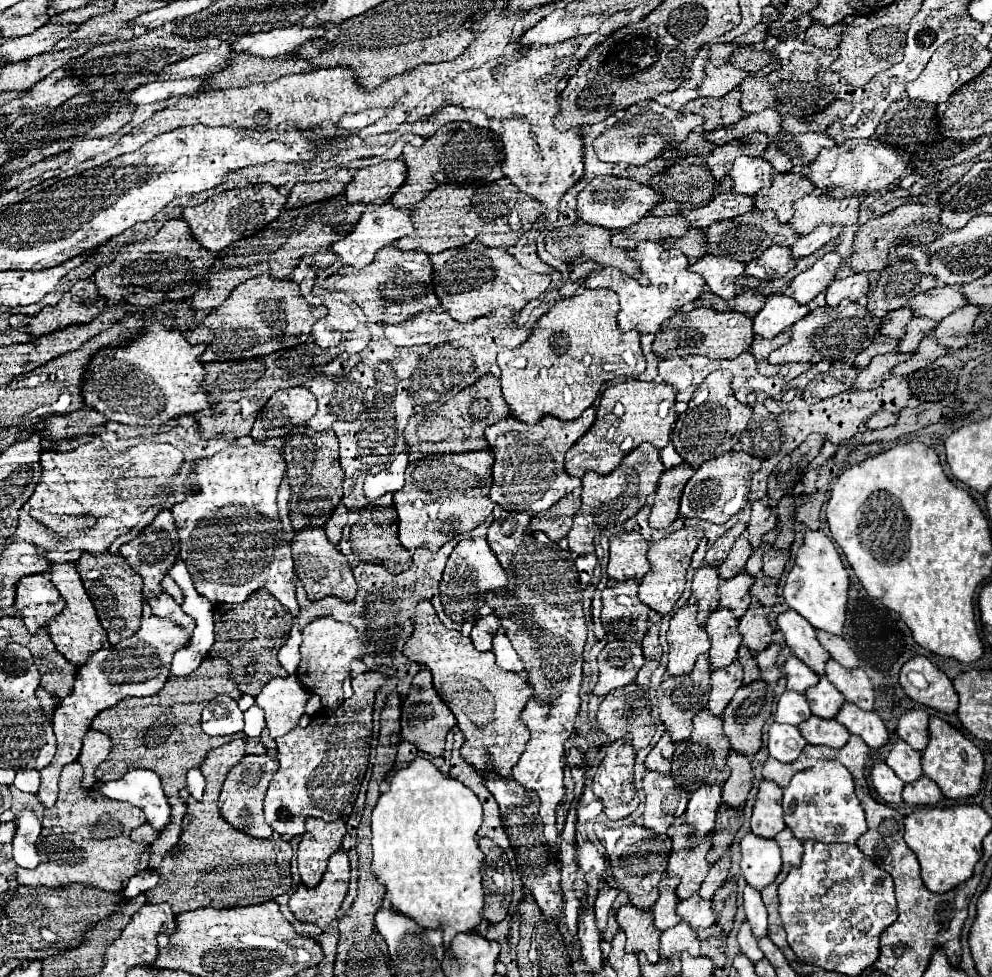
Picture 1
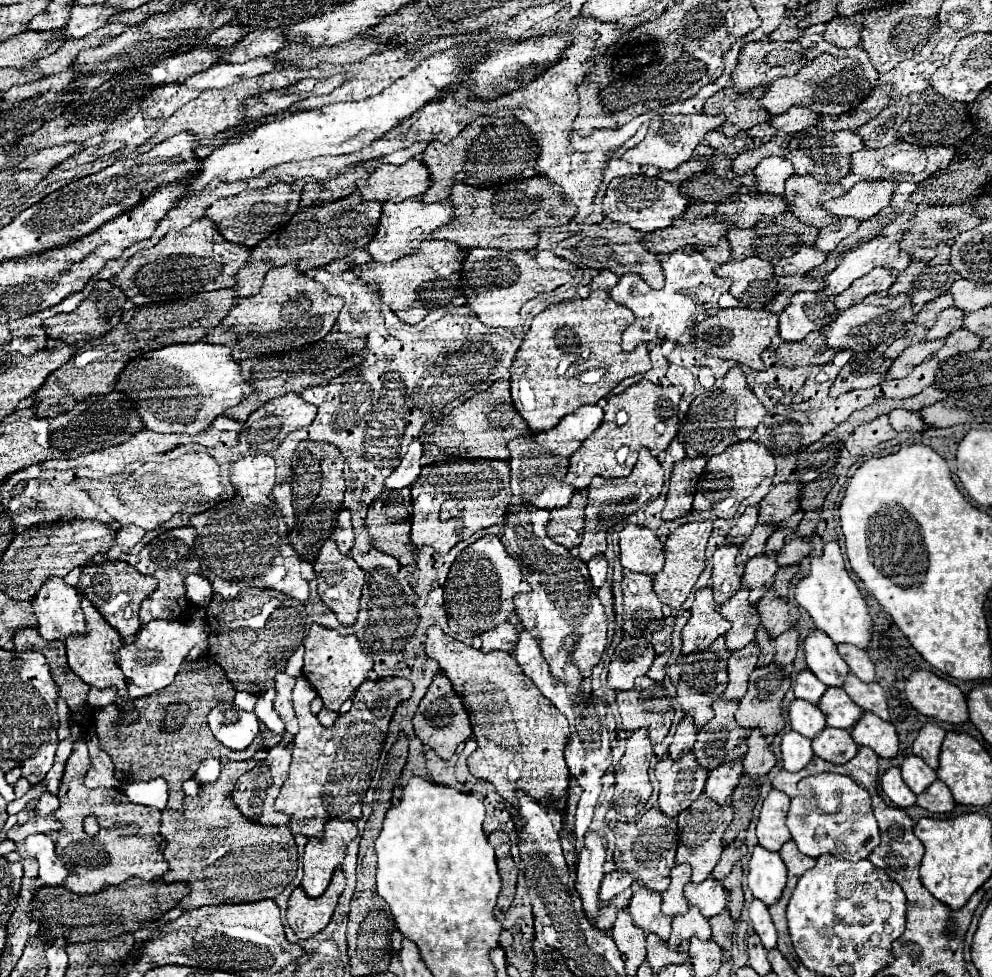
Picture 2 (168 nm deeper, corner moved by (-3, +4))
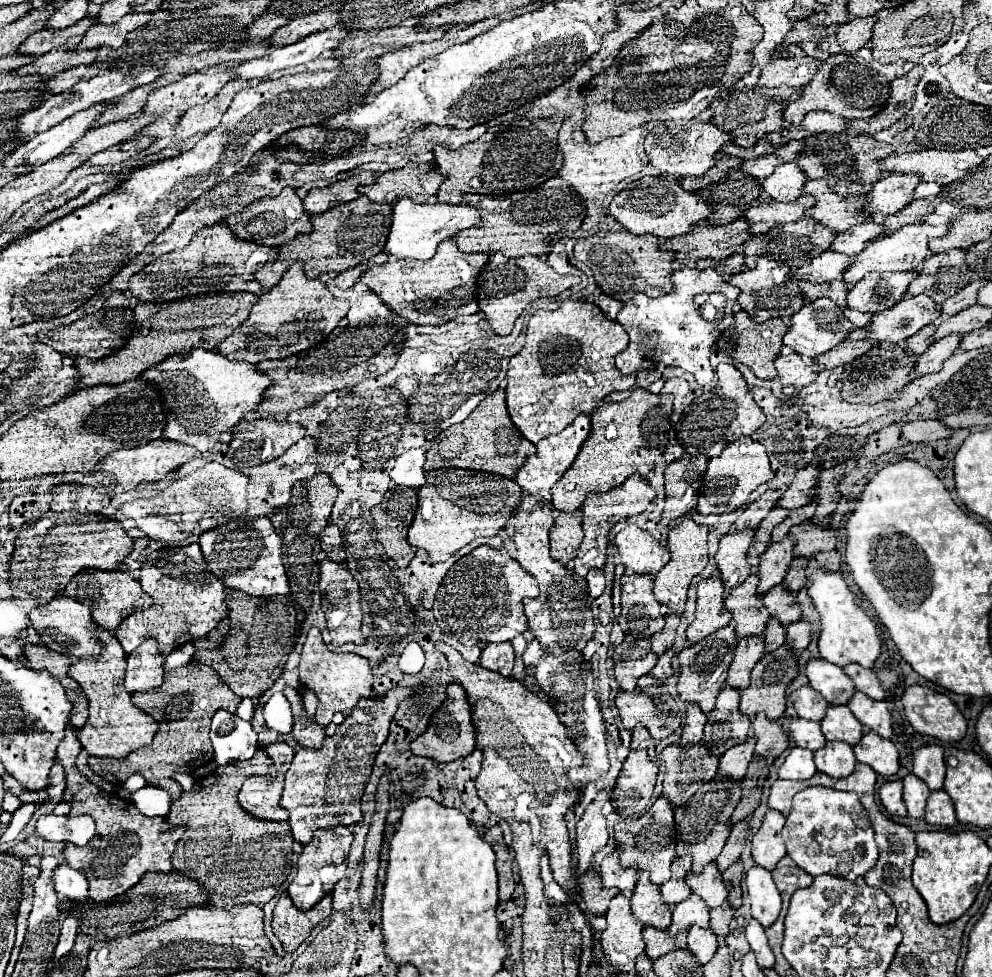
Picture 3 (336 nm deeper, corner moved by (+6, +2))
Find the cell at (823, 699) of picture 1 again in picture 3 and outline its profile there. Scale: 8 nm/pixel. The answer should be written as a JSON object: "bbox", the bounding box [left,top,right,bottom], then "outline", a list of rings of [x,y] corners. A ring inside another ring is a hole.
{"bbox":[821,706,863,746],"outline":[[[829,706],[825,720],[821,720],[821,730],[827,740],[841,740],[851,746],[863,738],[863,726],[847,706]]]}

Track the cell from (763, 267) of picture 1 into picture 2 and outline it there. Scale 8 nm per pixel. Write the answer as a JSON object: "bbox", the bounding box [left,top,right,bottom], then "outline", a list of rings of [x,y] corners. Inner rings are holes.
{"bbox":[774,248,826,276],"outline":[[[800,248],[790,258],[780,258],[774,264],[774,276],[792,276],[792,274],[806,274],[814,268],[818,268],[824,262],[826,254],[816,248]]]}

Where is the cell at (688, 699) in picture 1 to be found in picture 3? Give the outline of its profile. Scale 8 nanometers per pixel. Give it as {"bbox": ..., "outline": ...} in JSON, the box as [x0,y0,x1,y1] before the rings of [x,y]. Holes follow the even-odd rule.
{"bbox":[679,626,737,714],"outline":[[[725,626],[717,630],[715,634],[703,638],[701,642],[685,648],[679,652],[679,662],[681,662],[681,674],[679,674],[679,698],[683,702],[697,702],[705,714],[709,714],[715,708],[715,700],[719,692],[725,688],[729,664],[733,662],[735,648],[737,648],[737,636],[731,626]]]}

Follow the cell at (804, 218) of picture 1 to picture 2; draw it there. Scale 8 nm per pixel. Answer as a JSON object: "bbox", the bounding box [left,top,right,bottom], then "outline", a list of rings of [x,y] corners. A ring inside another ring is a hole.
{"bbox":[822,182,896,220],"outline":[[[858,182],[846,194],[826,200],[822,208],[838,218],[852,216],[856,220],[866,220],[890,204],[894,188],[896,182]]]}

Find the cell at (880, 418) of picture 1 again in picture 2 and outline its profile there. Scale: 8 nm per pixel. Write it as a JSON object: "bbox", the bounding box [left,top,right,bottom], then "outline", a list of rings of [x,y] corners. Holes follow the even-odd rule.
{"bbox":[888,410,926,432],"outline":[[[892,410],[888,414],[888,420],[890,420],[890,426],[896,430],[896,432],[922,432],[926,428],[926,424],[922,422],[922,418],[918,418],[918,414],[914,412],[908,412],[908,410]]]}

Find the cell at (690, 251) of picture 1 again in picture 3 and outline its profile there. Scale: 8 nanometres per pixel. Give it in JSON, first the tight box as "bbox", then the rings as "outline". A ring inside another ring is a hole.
{"bbox":[715,254,743,276],"outline":[[[735,254],[735,256],[729,256],[727,260],[721,260],[721,262],[717,262],[717,266],[715,266],[715,270],[719,272],[719,274],[727,274],[727,276],[733,276],[733,274],[737,274],[737,272],[743,272],[743,256],[741,254]]]}

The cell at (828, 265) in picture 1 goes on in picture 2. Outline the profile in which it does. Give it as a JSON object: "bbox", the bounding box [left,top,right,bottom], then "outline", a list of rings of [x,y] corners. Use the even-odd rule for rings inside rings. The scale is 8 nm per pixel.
{"bbox":[822,234,910,296],"outline":[[[902,234],[880,236],[880,238],[874,238],[866,244],[860,244],[858,248],[848,250],[842,256],[838,268],[834,268],[832,272],[826,274],[822,292],[826,296],[842,294],[850,286],[850,282],[868,274],[876,266],[896,268],[896,270],[906,268],[910,264],[910,258],[906,254],[898,252],[900,238],[902,238]]]}

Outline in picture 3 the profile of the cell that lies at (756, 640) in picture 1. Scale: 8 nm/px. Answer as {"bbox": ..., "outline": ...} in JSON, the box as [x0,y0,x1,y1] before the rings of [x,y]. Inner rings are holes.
{"bbox":[763,584,801,624],"outline":[[[783,584],[773,586],[769,592],[765,592],[763,602],[771,616],[779,618],[781,624],[791,624],[801,618],[801,604],[797,602],[795,594],[789,592]]]}

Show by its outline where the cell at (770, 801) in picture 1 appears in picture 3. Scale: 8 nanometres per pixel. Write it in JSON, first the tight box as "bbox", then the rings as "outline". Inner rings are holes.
{"bbox":[751,810,785,870],"outline":[[[769,810],[763,818],[759,832],[751,840],[751,854],[757,866],[765,870],[775,870],[777,862],[785,856],[781,828],[785,826],[785,816],[781,812]]]}

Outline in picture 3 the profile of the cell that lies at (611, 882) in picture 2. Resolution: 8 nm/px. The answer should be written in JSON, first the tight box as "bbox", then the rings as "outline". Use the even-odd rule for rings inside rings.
{"bbox":[601,854,637,890],"outline":[[[609,854],[601,862],[601,880],[605,888],[617,888],[617,890],[633,890],[637,884],[637,868],[623,868],[619,864],[617,854]]]}

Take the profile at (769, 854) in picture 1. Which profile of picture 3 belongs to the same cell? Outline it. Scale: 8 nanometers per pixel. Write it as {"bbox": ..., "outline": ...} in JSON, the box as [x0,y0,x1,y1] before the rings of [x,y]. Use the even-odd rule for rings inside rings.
{"bbox":[745,866,781,928],"outline":[[[753,866],[747,872],[745,882],[747,882],[749,898],[751,898],[753,918],[763,928],[769,928],[781,912],[781,894],[779,894],[779,890],[771,878],[771,872],[767,872],[759,866]]]}

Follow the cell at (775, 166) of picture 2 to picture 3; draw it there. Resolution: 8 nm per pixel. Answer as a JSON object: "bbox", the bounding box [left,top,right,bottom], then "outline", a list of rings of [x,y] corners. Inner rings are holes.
{"bbox":[763,162,807,202],"outline":[[[797,162],[781,164],[775,174],[763,180],[763,190],[777,202],[795,202],[803,196],[803,186],[807,182],[805,172]]]}

